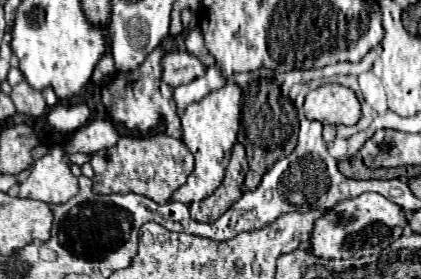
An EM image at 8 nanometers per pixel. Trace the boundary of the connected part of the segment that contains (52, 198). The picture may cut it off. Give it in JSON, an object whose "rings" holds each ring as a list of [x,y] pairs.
{"rings":[[[62,146],[50,148],[42,158],[34,162],[34,168],[26,182],[20,184],[20,198],[34,198],[46,204],[64,204],[78,194],[78,180],[72,176],[66,164]]]}

